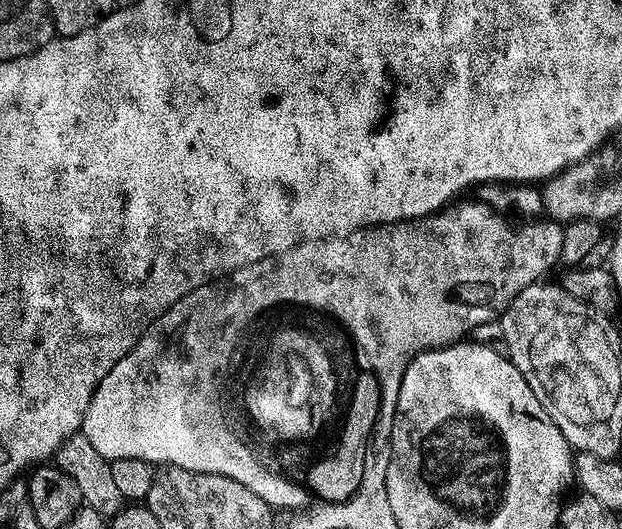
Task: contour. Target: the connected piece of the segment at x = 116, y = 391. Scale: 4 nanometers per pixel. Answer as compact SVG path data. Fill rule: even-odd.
M453 202L451 205L427 216L423 220L424 231L396 231L400 229L389 229L387 226L361 227L358 231L351 231L345 235L331 235L329 239L315 239L294 245L286 249L283 255L267 255L264 259L254 261L242 269L238 269L233 275L227 276L223 281L213 282L194 289L186 297L182 297L179 303L175 303L168 311L164 311L147 327L140 340L137 341L127 353L115 363L102 377L102 381L94 389L90 397L90 405L84 414L84 426L82 434L98 449L103 459L109 461L118 457L142 457L142 461L150 461L153 465L167 465L170 467L181 467L187 471L198 473L214 473L220 475L224 471L222 465L224 459L224 427L220 427L220 411L216 411L216 371L220 371L220 363L224 363L224 355L228 355L228 347L232 347L232 339L236 339L236 331L240 331L240 323L245 323L249 317L271 307L273 300L279 300L283 305L300 304L309 306L312 303L320 303L320 307L328 307L328 314L332 317L339 315L340 324L349 336L354 337L354 347L357 352L364 354L367 366L374 377L377 378L381 389L380 417L391 419L396 415L396 402L398 401L398 389L402 377L408 368L408 361L421 351L431 351L438 347L446 347L457 341L463 340L471 332L474 325L479 323L491 323L500 315L502 308L511 302L517 293L526 289L532 283L543 280L544 270L548 267L548 239L544 236L544 227L540 221L528 221L525 227L511 227L500 215L492 215L492 207L488 203L460 203Z

